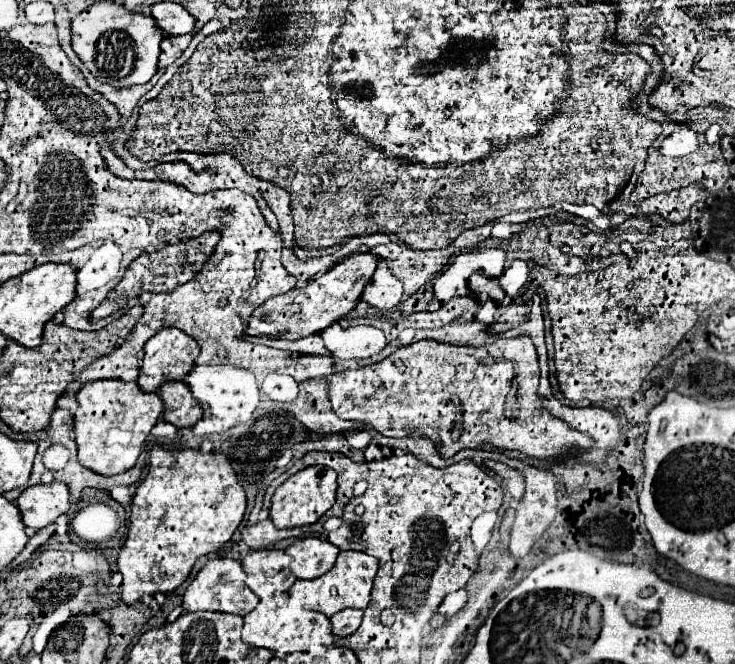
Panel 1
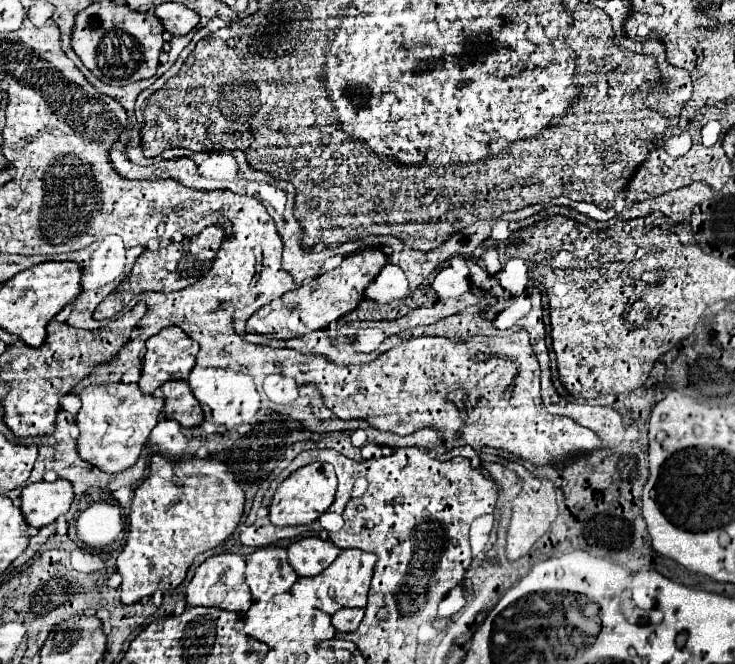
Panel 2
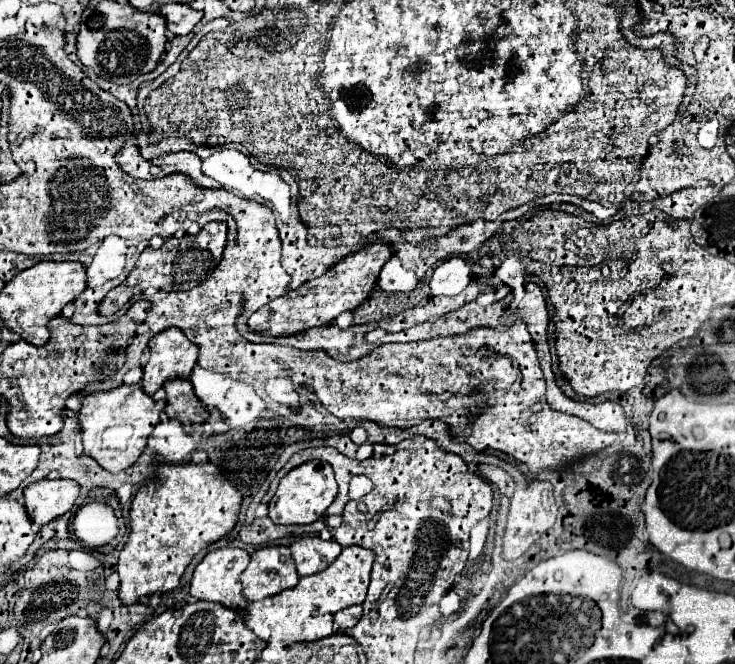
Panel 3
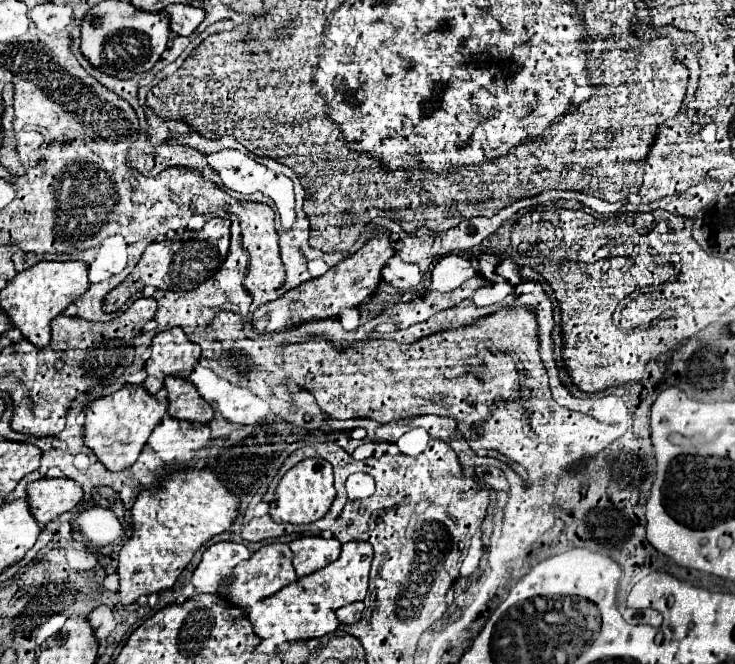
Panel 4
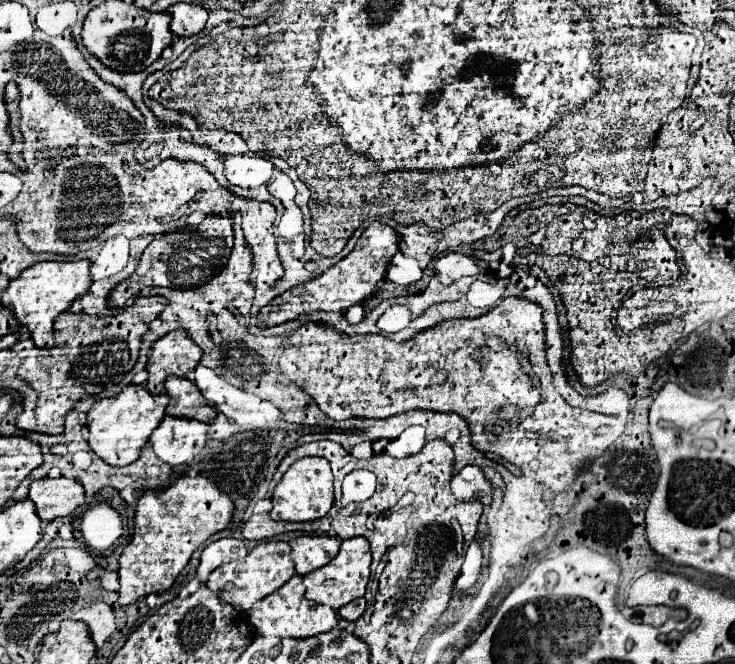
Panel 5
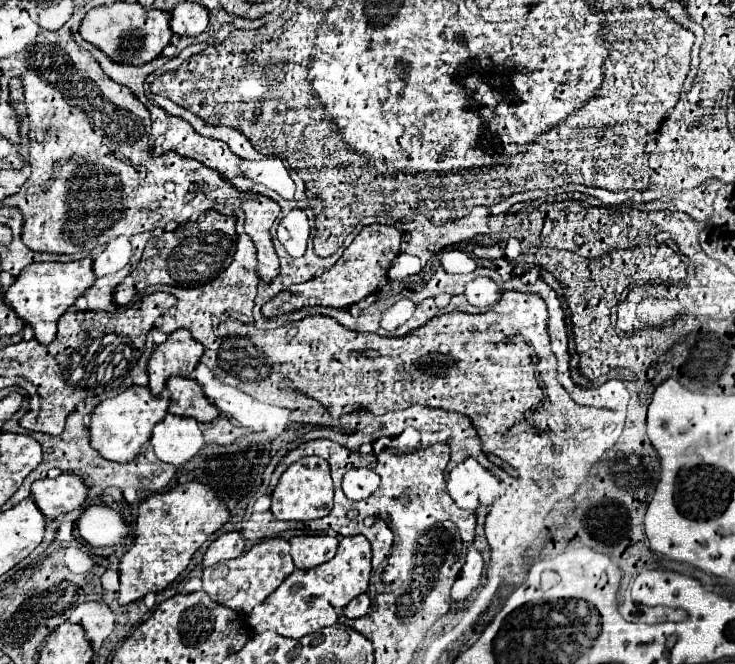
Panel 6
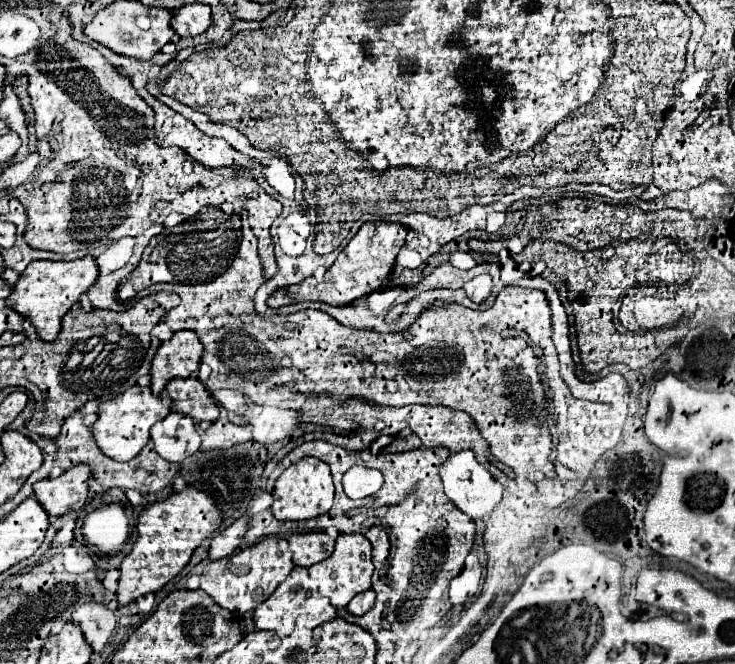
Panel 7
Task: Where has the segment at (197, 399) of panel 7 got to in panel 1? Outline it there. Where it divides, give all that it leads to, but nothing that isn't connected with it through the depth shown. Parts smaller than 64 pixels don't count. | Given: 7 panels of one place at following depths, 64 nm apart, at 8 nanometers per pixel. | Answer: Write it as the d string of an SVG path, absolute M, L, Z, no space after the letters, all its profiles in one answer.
M166 382L160 386L164 402L164 420L178 428L192 428L202 418L202 406L184 382Z

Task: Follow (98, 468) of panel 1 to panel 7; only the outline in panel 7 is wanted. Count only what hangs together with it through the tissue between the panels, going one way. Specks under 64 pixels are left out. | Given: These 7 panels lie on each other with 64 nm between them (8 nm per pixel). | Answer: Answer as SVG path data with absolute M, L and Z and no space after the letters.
M132 386L124 394L118 394L114 400L100 404L98 422L92 426L92 434L100 450L112 460L126 462L134 458L150 440L150 428L164 420L170 414L170 398L154 396L148 386Z

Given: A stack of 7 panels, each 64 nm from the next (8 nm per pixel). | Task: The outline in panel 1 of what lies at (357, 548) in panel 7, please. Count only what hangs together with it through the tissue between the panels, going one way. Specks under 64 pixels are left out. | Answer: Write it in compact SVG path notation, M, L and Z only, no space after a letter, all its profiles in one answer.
M342 550L336 564L324 576L318 576L314 580L296 580L296 584L292 586L292 594L300 596L306 608L324 612L326 616L332 616L344 608L366 608L370 602L370 590L376 570L378 558L356 550Z

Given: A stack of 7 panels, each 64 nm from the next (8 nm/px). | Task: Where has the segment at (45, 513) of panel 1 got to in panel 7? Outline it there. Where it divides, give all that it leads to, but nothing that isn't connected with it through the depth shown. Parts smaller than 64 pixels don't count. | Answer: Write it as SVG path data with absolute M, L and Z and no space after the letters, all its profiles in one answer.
M76 464L58 478L46 478L34 484L36 500L52 516L62 516L66 512L78 510L86 502L88 480L92 478L92 468L88 464Z

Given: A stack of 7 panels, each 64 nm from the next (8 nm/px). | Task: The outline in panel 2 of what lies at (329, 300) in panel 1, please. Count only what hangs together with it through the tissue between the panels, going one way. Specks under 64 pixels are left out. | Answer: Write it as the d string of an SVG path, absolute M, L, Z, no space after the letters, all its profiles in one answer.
M378 246L346 256L338 268L312 278L308 284L302 284L296 290L286 292L284 296L256 310L246 322L246 332L270 334L274 338L286 340L286 338L304 336L312 330L326 328L330 322L352 312L364 300L364 292L368 284L378 276L378 272L384 268L386 262L388 262L388 256Z

